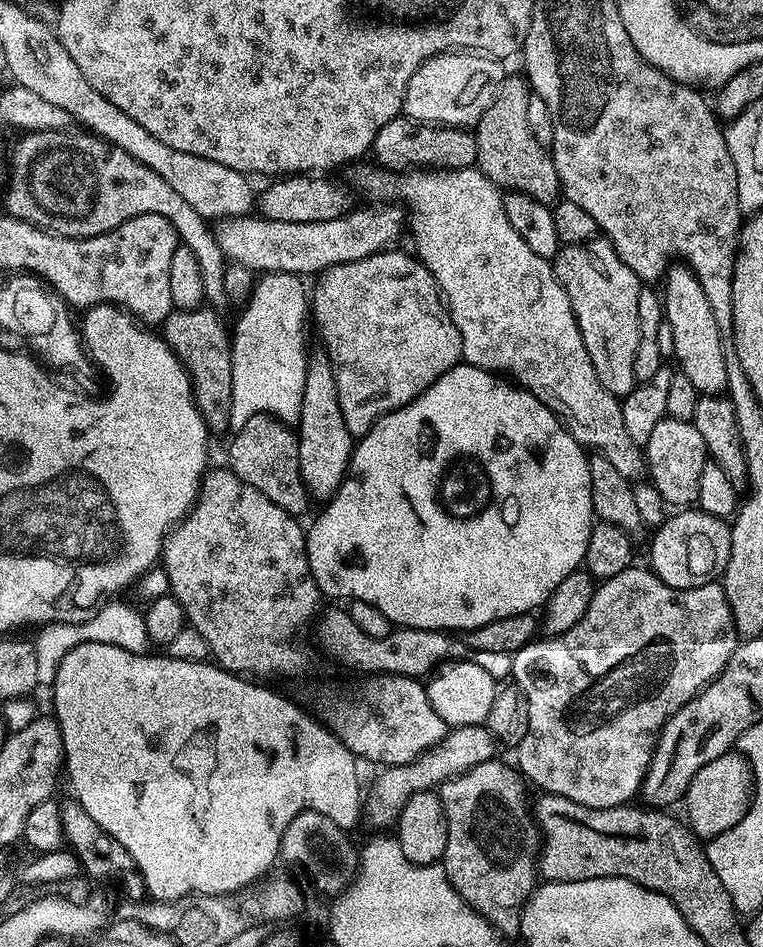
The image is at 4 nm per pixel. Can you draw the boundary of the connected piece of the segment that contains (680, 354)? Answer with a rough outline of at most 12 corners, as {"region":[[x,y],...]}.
{"region":[[683,262],[662,277],[678,370],[701,394],[728,387],[722,336]]}

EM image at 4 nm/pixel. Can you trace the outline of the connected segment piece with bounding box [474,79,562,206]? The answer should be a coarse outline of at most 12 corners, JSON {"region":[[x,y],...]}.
{"region":[[511,80],[474,125],[475,167],[505,193],[562,196]]}

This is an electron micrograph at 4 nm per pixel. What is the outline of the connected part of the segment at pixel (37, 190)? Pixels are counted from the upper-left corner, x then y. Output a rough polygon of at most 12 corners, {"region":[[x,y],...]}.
{"region":[[87,130],[10,152],[11,215],[85,240],[162,214],[229,307],[213,225]]}

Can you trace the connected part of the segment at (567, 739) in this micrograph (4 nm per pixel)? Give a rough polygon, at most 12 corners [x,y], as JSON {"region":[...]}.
{"region":[[633,566],[513,655],[518,771],[618,808],[738,633]]}

